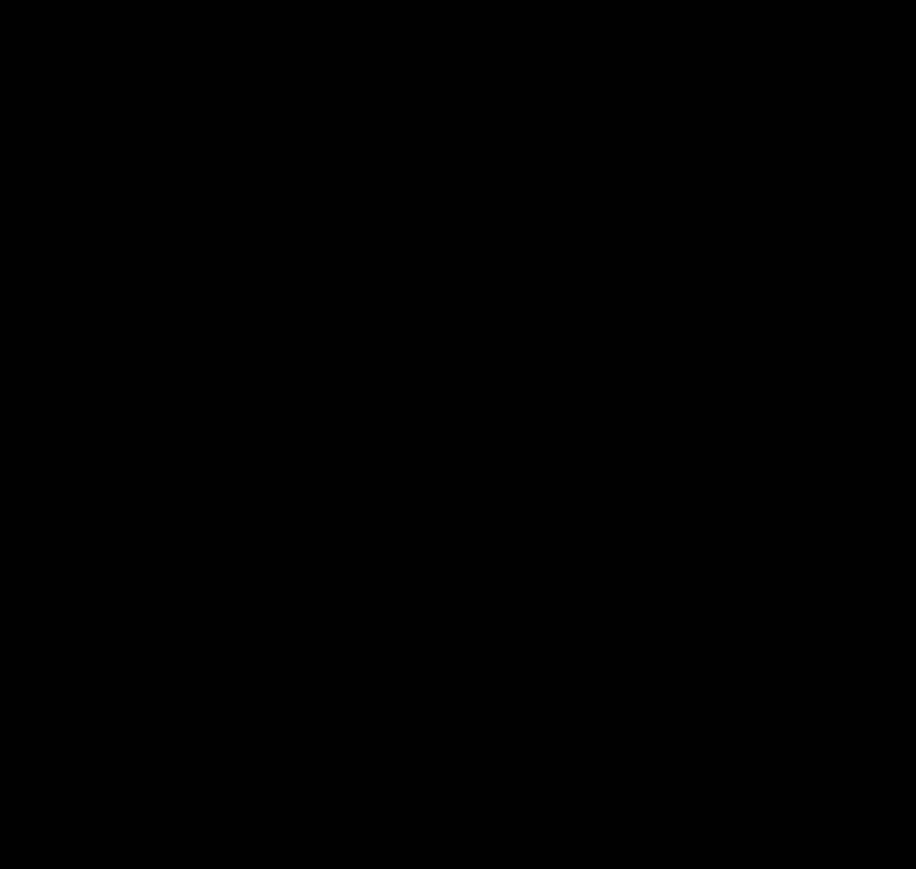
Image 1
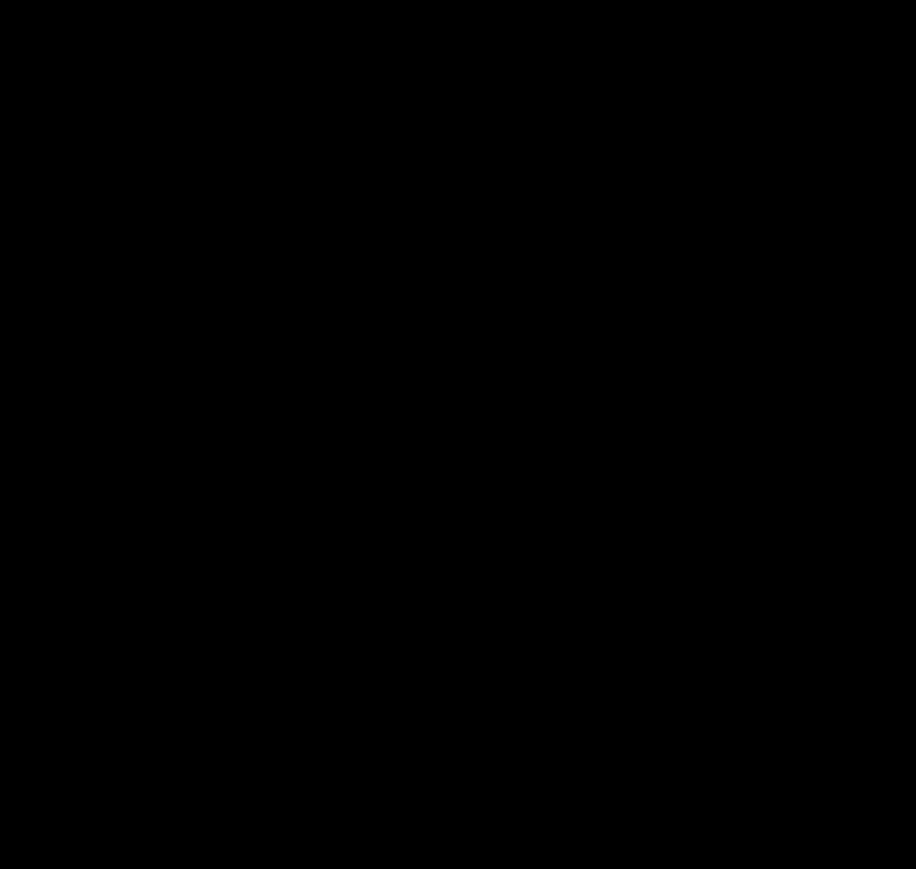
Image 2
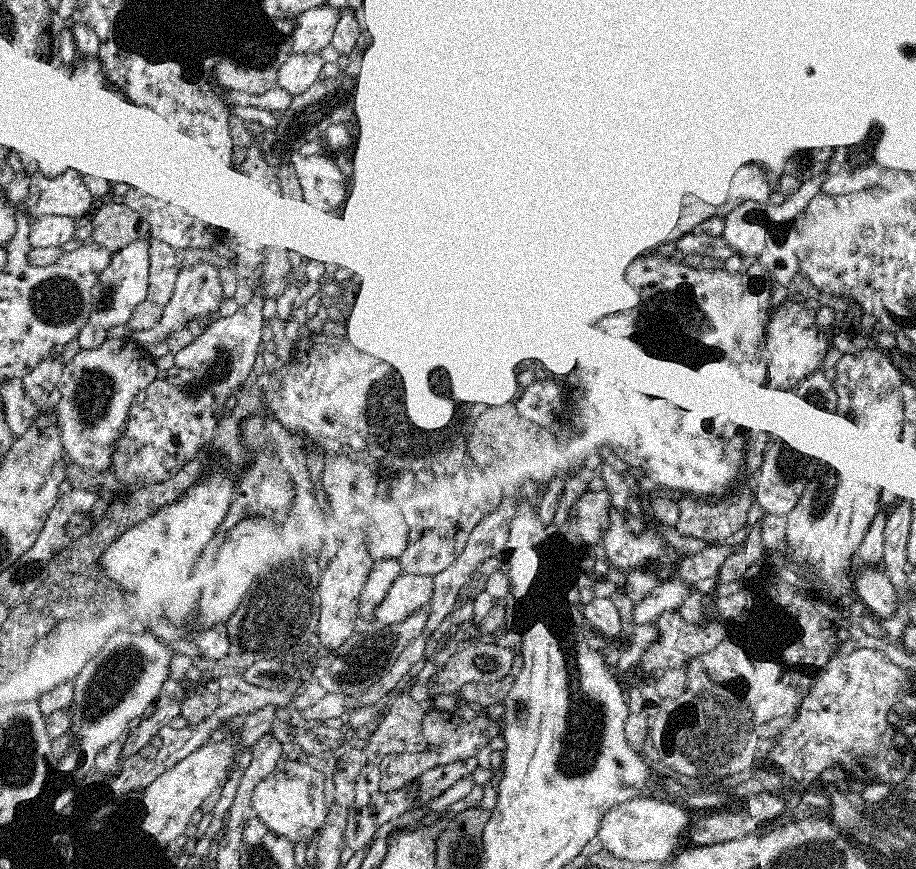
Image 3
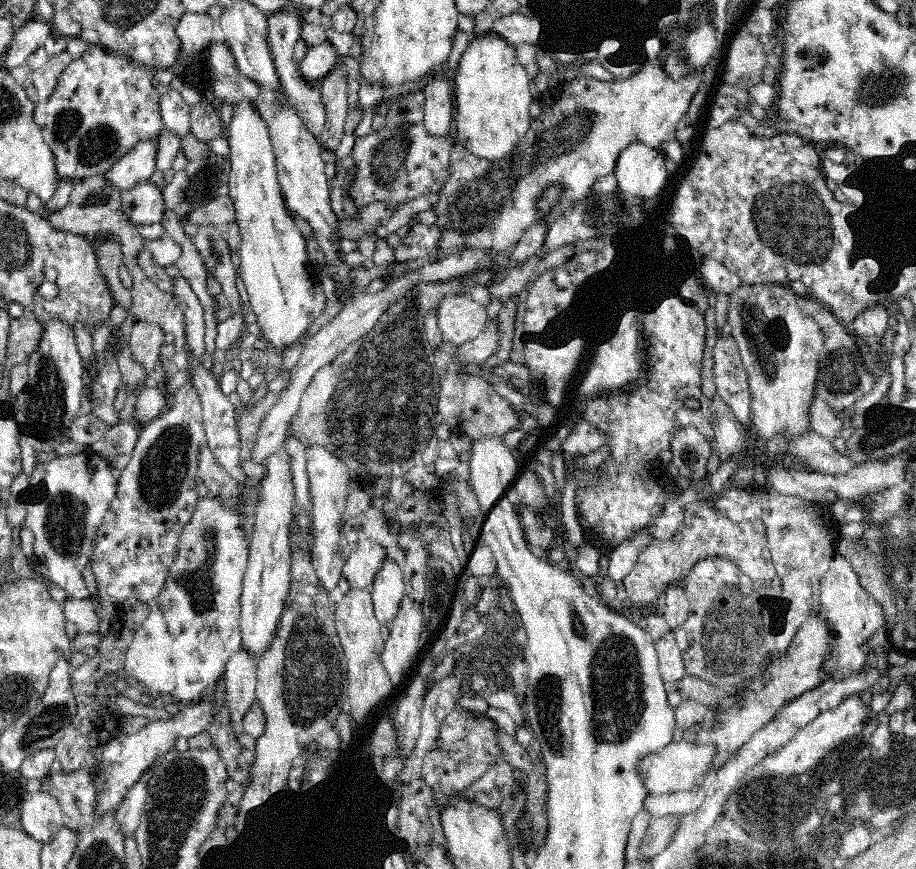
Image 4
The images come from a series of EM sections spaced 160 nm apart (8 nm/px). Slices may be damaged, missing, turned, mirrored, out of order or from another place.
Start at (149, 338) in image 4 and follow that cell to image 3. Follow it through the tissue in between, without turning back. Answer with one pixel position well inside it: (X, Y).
(197, 292)

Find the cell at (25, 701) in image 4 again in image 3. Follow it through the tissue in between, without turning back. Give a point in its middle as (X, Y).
(23, 491)

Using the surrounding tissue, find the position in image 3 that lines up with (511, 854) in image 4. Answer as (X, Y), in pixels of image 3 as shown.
(435, 857)

